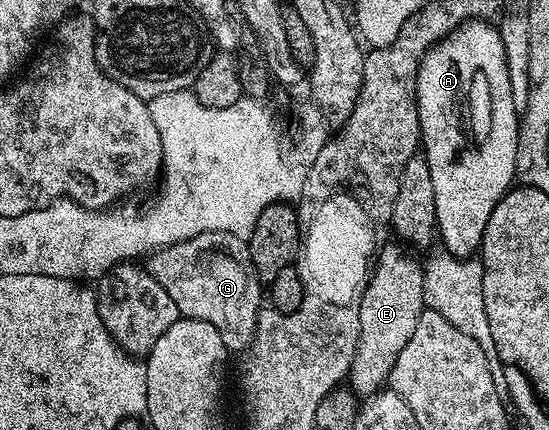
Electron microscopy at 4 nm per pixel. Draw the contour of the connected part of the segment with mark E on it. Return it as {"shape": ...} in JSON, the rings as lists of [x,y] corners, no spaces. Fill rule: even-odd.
{"shape":[[[385,244],[376,256],[372,278],[368,280],[365,294],[362,295],[361,335],[350,374],[351,388],[360,395],[379,393],[389,384],[394,359],[398,359],[410,335],[414,335],[414,327],[418,327],[418,319],[425,308],[424,265],[408,254],[409,250],[403,244],[392,244]]]}

